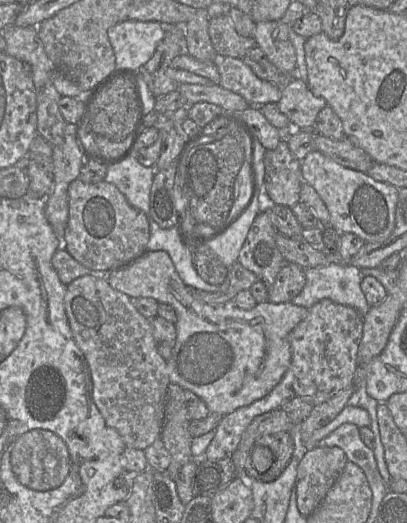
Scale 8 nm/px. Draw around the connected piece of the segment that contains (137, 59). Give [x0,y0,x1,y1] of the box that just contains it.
[108,19,166,77]

